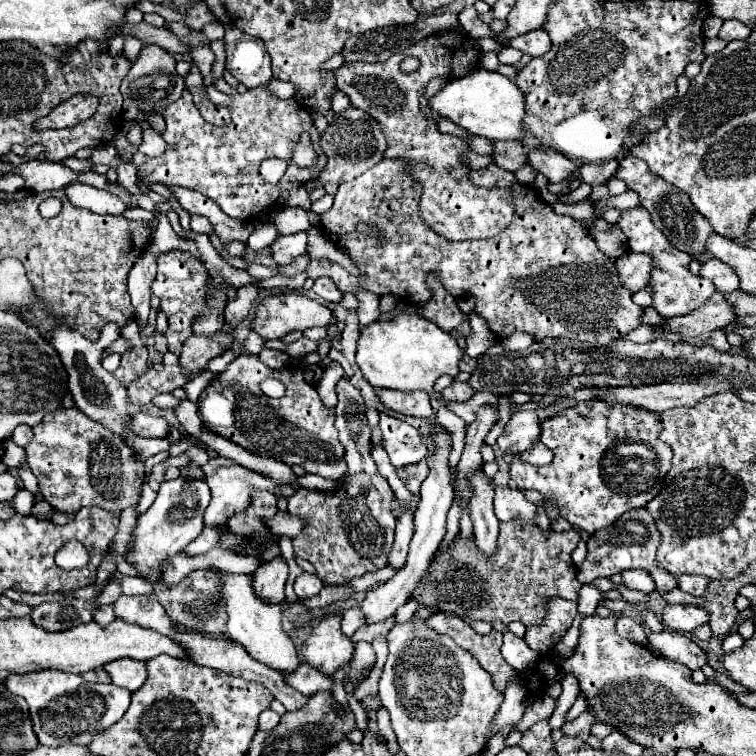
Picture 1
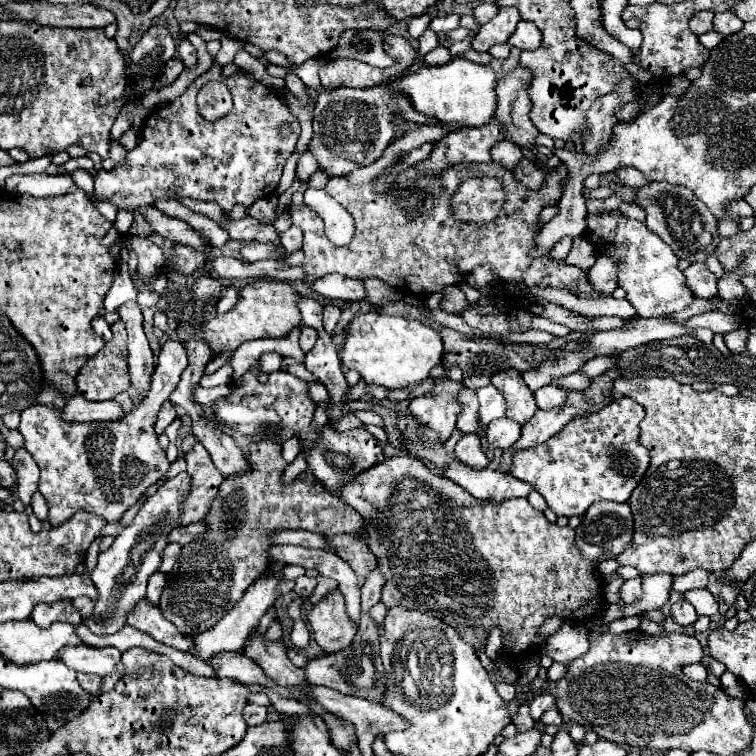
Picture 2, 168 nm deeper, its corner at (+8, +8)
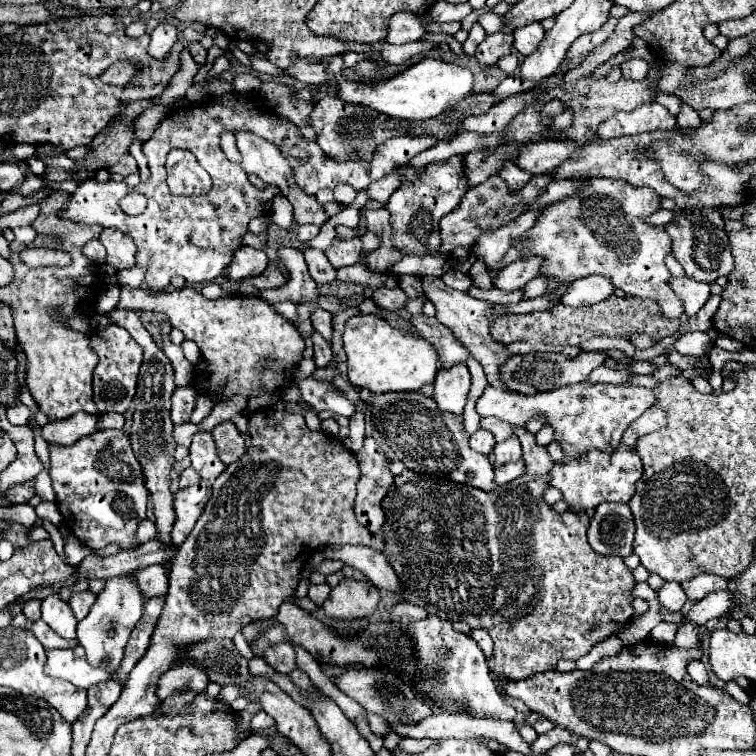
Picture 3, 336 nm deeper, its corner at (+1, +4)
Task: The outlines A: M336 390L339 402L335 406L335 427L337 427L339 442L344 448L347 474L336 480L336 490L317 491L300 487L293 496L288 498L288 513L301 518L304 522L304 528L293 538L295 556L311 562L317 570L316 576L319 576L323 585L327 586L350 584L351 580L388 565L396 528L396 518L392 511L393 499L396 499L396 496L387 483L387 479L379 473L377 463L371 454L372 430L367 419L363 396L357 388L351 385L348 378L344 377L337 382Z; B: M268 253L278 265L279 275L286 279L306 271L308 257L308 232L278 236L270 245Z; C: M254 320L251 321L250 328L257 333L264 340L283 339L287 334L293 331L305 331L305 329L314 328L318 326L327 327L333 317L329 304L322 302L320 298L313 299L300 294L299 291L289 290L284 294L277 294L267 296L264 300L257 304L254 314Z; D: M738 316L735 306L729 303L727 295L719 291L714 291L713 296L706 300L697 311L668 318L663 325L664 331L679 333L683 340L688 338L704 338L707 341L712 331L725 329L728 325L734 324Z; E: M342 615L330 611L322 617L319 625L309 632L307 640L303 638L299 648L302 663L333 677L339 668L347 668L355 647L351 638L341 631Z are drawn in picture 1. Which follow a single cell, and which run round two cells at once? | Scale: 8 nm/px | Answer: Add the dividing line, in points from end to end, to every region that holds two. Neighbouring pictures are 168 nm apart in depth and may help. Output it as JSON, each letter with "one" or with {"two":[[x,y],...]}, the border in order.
{"A":"one","B":{"two":[[307,257],[300,255],[288,263],[278,265]]},"C":"one","D":"one","E":"one"}

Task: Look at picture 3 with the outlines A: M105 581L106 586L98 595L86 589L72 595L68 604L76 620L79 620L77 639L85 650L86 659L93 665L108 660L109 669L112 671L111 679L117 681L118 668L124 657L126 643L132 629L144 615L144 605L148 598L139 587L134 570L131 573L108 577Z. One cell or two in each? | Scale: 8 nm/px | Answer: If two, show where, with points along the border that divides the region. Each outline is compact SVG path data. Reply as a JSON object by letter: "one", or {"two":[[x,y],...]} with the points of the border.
{"A":{"two":[[97,595],[87,613],[79,621]]}}

